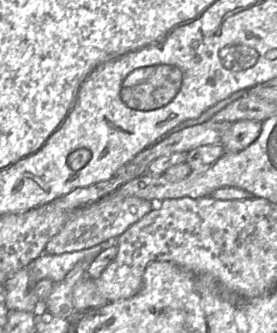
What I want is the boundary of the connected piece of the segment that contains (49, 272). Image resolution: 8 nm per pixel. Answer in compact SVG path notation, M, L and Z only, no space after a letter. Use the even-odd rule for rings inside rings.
M113 237L90 248L58 255L51 255L44 251L34 261L30 262L26 268L33 275L36 283L44 278L57 283L63 280L77 263L84 259L93 261L105 249L116 246L117 240L118 237Z

